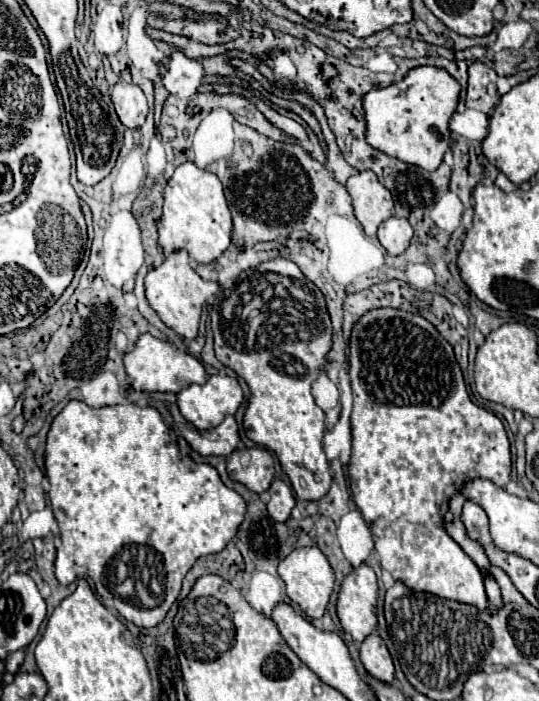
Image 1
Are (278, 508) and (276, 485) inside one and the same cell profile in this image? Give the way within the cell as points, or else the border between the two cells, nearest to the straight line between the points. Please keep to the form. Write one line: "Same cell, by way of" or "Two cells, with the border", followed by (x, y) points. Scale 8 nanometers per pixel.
Same cell, by way of (284, 508), (284, 491)

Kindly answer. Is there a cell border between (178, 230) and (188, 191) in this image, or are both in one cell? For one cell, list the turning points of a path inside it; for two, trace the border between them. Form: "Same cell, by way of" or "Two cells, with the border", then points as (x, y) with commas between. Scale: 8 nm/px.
Same cell, by way of (186, 211)

